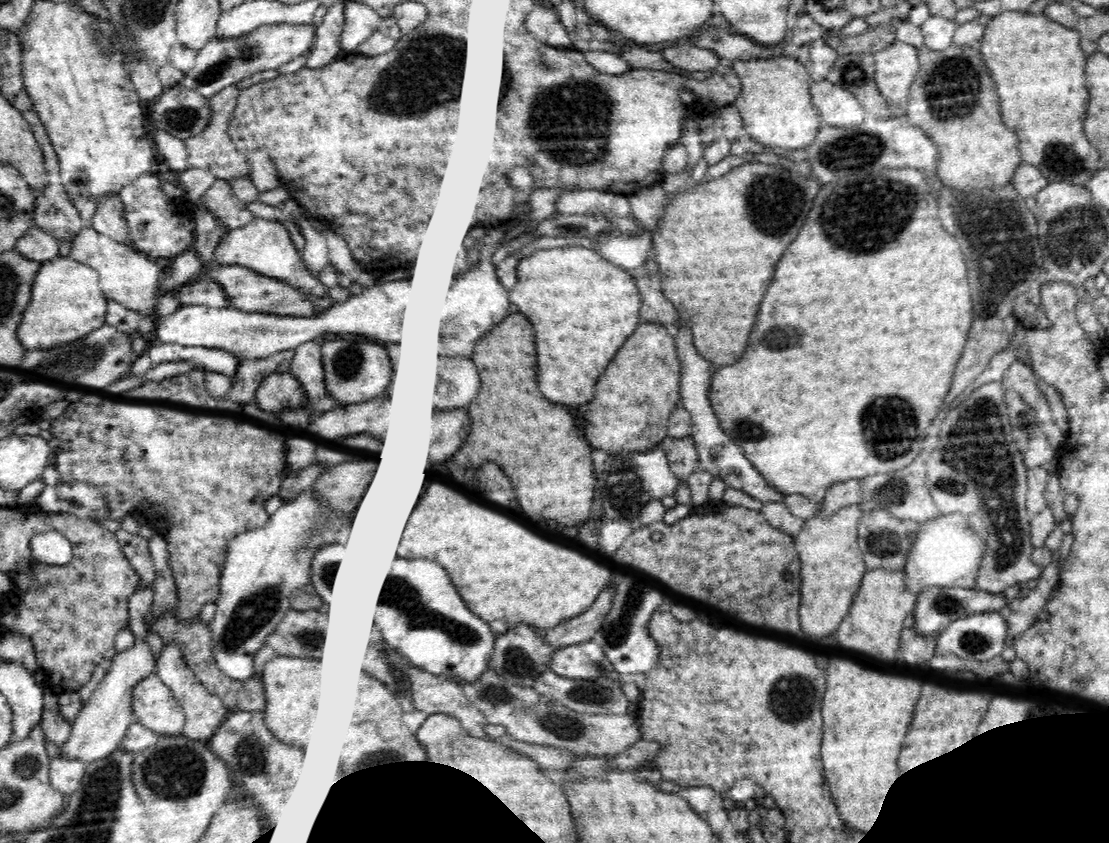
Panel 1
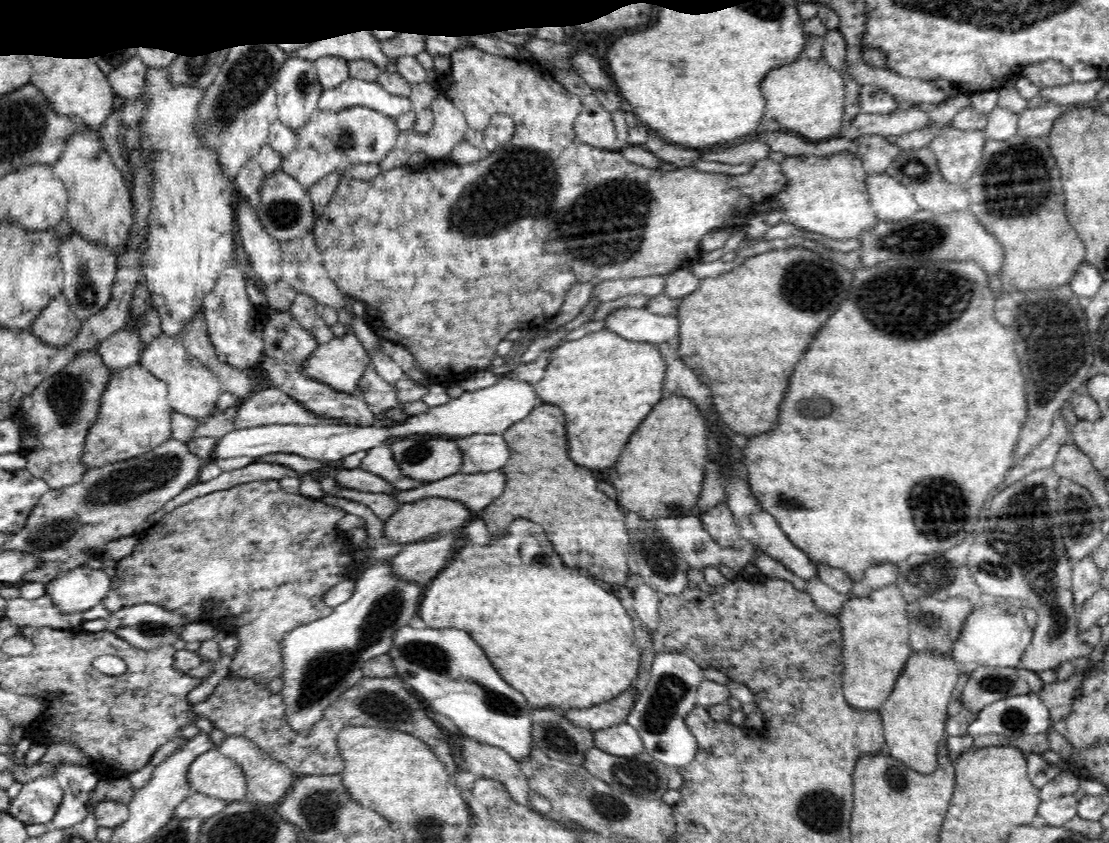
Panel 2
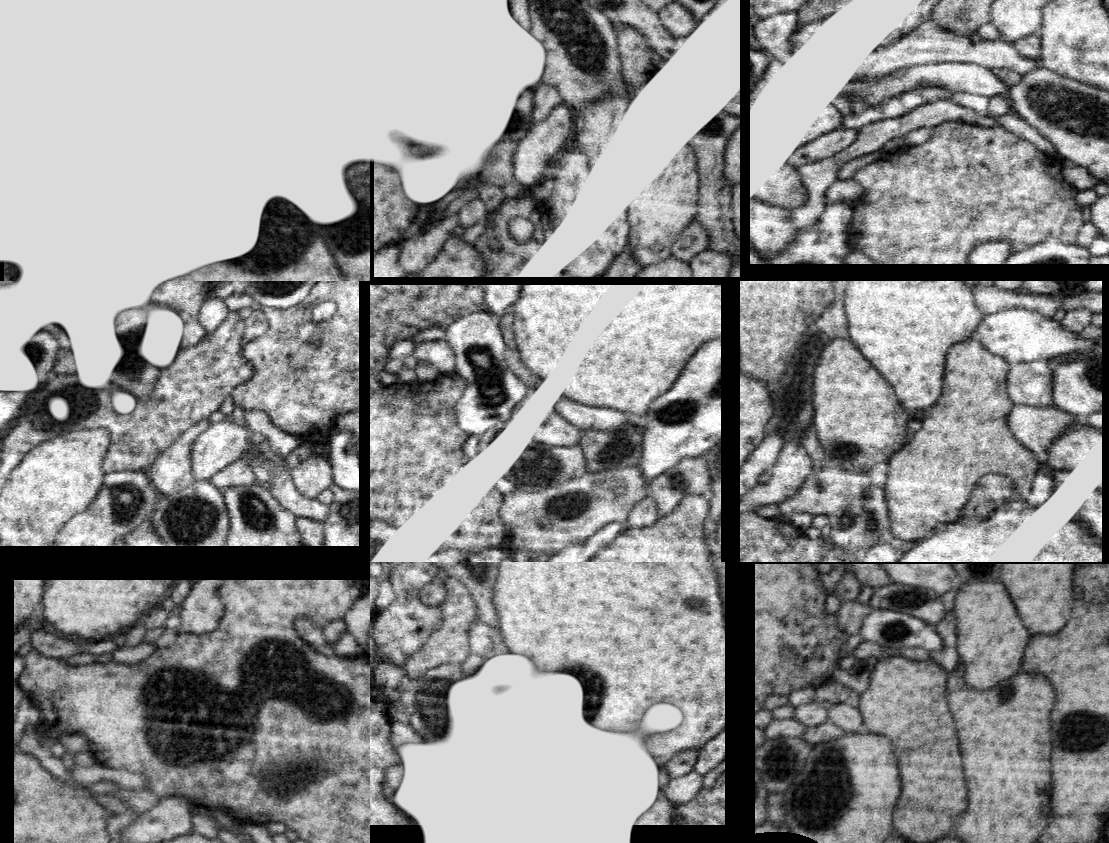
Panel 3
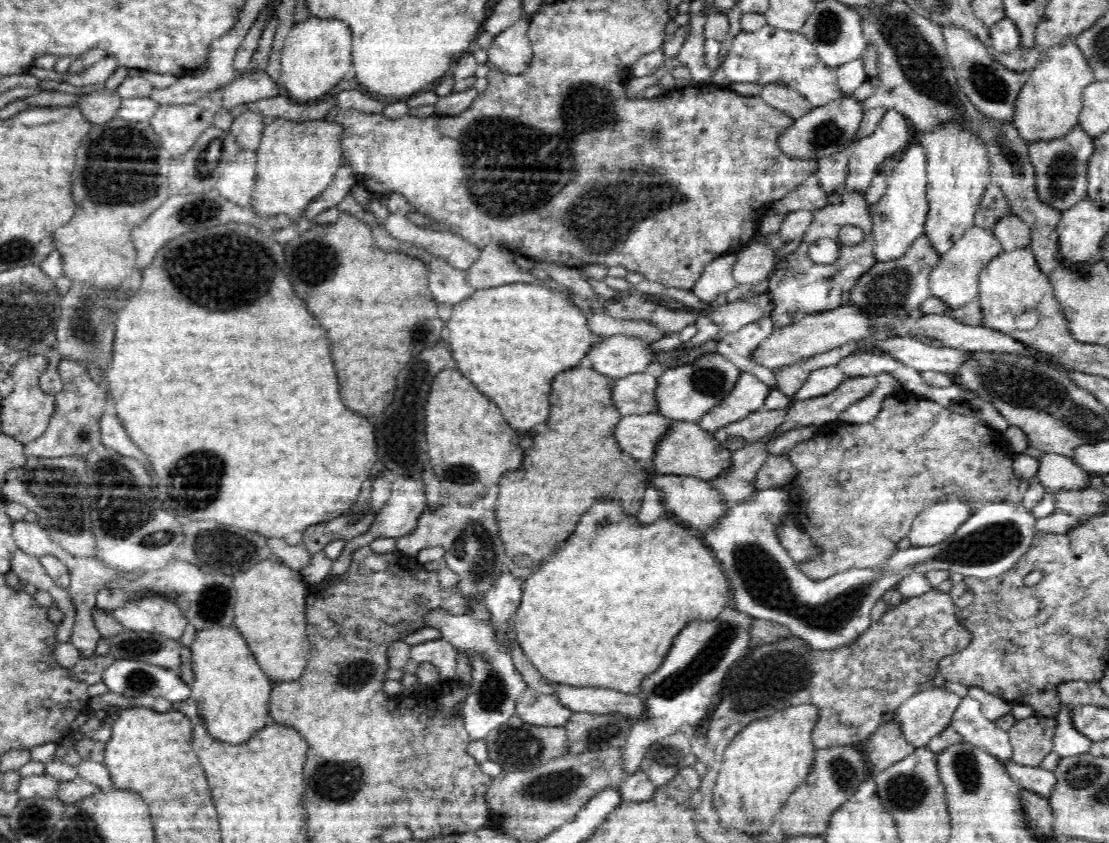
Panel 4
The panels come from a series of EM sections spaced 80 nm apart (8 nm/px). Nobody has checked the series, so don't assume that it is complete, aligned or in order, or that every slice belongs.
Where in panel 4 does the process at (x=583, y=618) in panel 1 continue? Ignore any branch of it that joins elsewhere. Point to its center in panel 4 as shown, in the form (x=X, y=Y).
(x=595, y=700)

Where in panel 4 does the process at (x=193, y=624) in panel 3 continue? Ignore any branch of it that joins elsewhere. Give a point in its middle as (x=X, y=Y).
(x=510, y=52)

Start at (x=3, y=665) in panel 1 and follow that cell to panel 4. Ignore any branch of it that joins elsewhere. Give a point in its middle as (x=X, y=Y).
(x=1066, y=742)

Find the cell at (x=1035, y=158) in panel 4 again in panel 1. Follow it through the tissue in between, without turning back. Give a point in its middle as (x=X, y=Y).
(x=5, y=192)

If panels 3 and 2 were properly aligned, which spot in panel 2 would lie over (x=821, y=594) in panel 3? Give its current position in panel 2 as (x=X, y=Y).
(x=1089, y=680)

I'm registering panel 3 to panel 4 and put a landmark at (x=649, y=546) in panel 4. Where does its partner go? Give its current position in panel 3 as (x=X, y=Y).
(x=1053, y=554)

